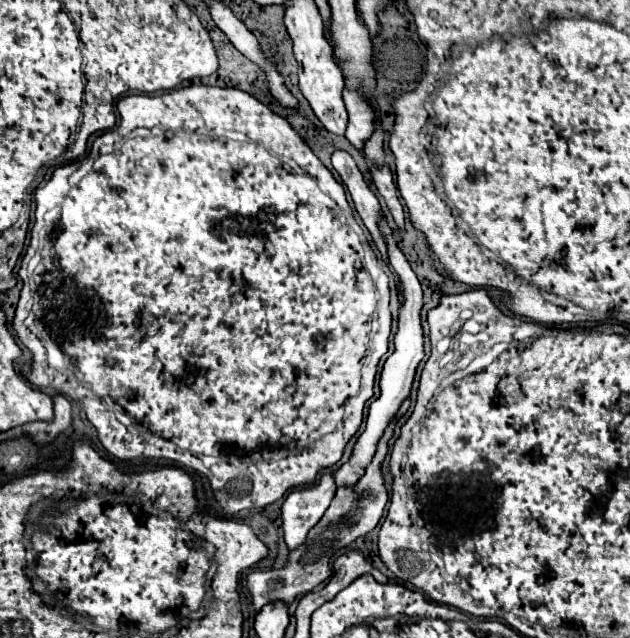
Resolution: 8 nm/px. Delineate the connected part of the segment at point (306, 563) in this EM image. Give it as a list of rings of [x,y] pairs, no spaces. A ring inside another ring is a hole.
[[[406,398],[402,402],[400,410],[396,412],[396,418],[388,424],[388,430],[384,430],[384,436],[376,444],[374,458],[368,464],[368,470],[364,470],[364,478],[360,478],[360,482],[356,482],[356,486],[352,486],[352,490],[338,490],[336,492],[336,496],[334,496],[330,508],[326,510],[324,518],[320,518],[320,522],[308,532],[306,542],[300,544],[300,548],[296,548],[294,552],[290,552],[288,564],[282,570],[268,570],[268,572],[258,570],[258,572],[252,572],[248,576],[248,590],[252,594],[252,602],[254,602],[256,610],[260,610],[264,604],[276,602],[276,600],[284,600],[290,604],[298,594],[306,594],[306,592],[314,590],[320,582],[324,582],[332,574],[330,560],[334,556],[338,556],[356,538],[374,530],[374,526],[382,518],[384,506],[388,502],[388,488],[386,488],[380,466],[388,454],[388,442],[394,434],[394,424],[408,410],[408,406],[410,406],[410,398]]]

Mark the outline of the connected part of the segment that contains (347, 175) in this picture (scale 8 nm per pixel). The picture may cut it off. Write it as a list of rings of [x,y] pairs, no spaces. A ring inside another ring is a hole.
[[[336,150],[332,154],[332,164],[336,168],[336,172],[340,174],[346,190],[350,192],[352,196],[352,202],[356,206],[356,212],[360,214],[364,226],[370,230],[372,234],[372,240],[376,244],[376,248],[382,252],[382,258],[388,260],[388,250],[386,250],[386,242],[384,242],[384,236],[380,234],[378,230],[378,222],[384,218],[384,212],[380,208],[380,202],[378,198],[374,196],[374,192],[368,188],[368,184],[364,182],[356,162],[352,160],[352,156],[348,152],[342,152],[342,150]]]

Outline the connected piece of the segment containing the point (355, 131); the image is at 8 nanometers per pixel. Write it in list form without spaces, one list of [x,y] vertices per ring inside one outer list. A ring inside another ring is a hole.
[[[344,86],[342,90],[342,98],[350,116],[348,122],[348,130],[346,130],[346,138],[348,142],[356,148],[356,150],[364,150],[364,142],[368,142],[368,138],[372,136],[372,130],[376,126],[376,108],[366,100],[364,94],[350,90],[348,86]]]

